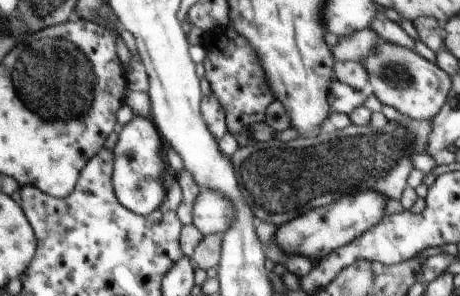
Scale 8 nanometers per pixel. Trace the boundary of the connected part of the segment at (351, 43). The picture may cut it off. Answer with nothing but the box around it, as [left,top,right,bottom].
[331,28,378,62]

